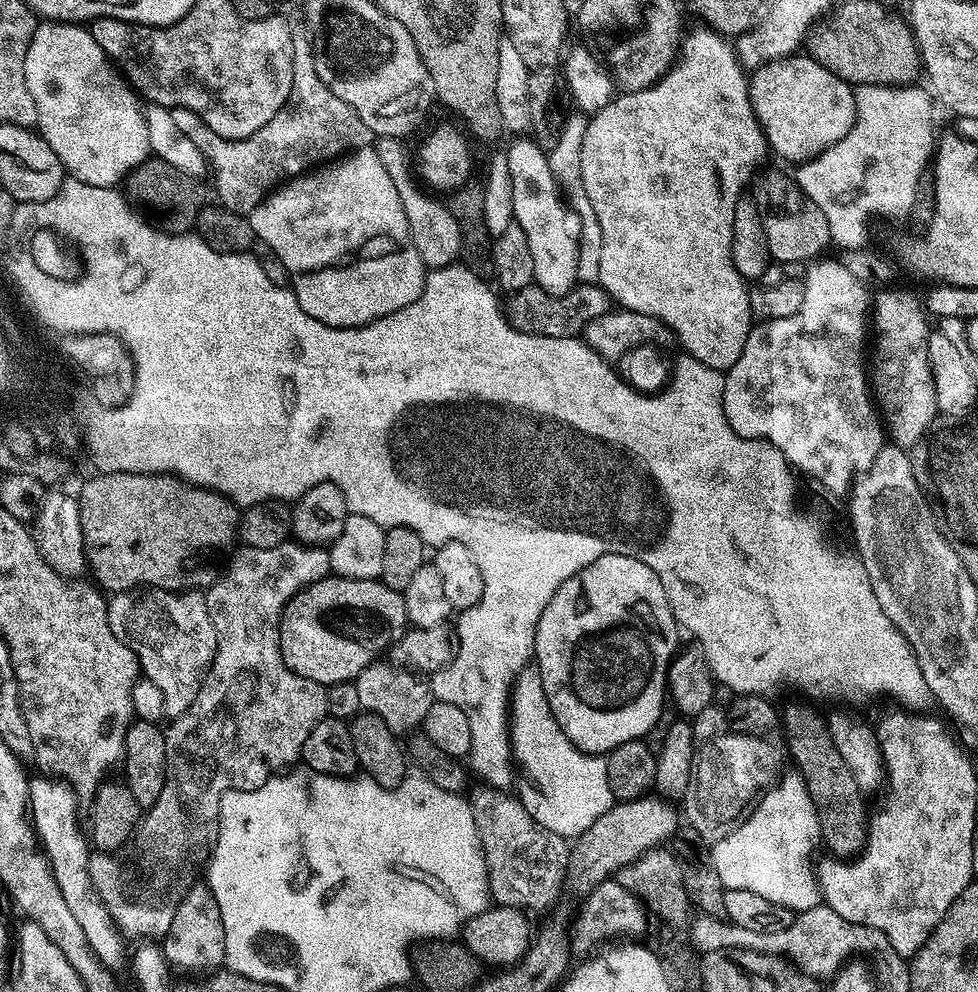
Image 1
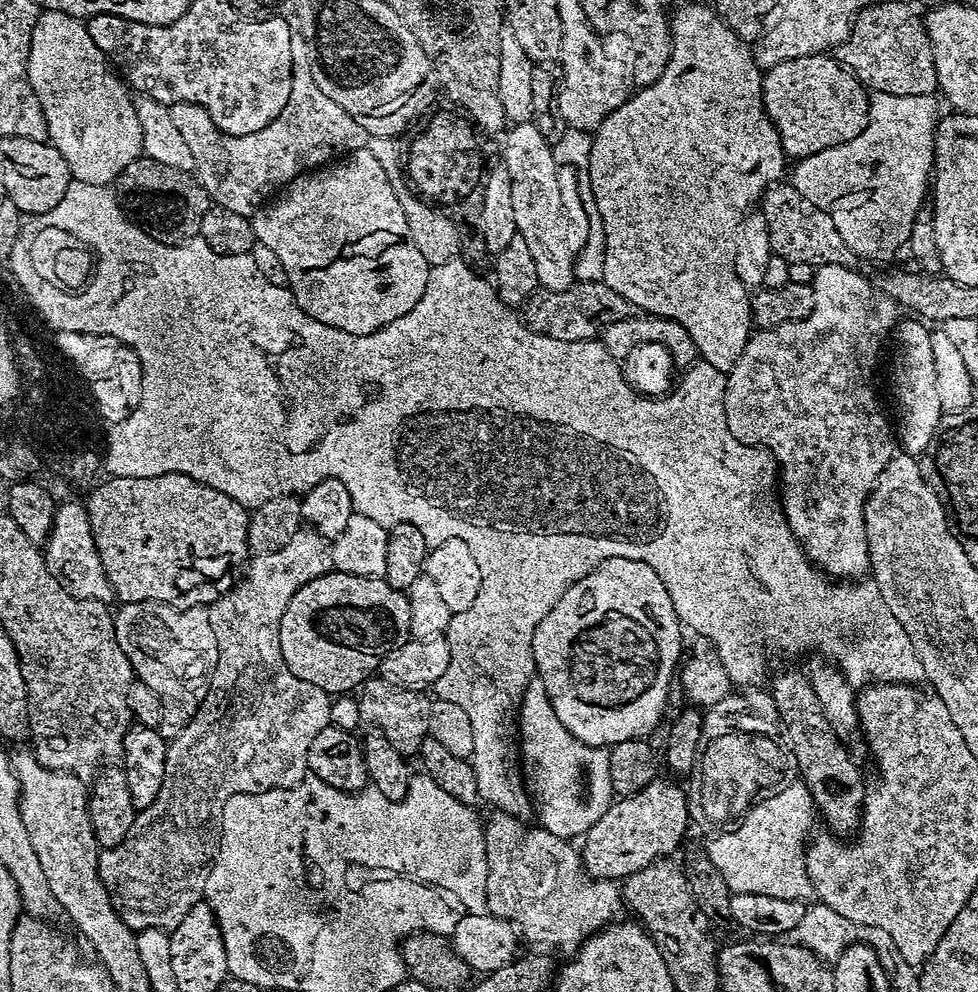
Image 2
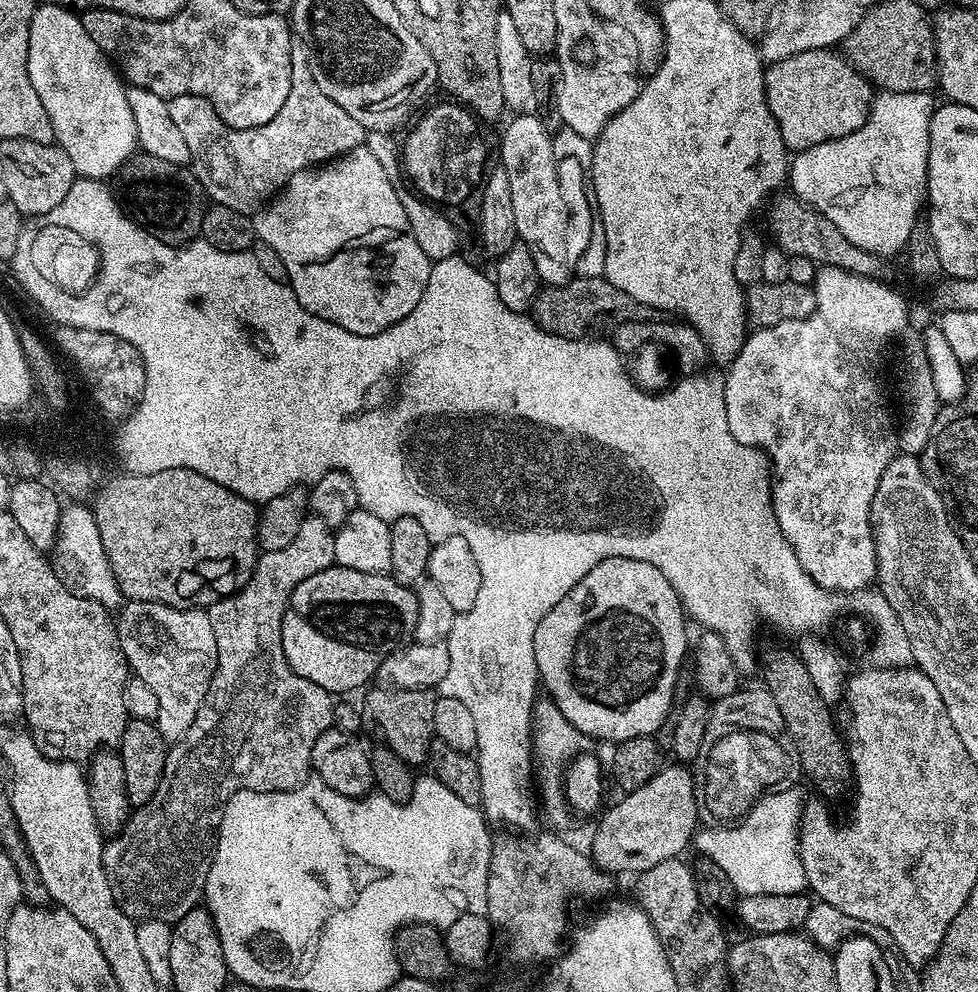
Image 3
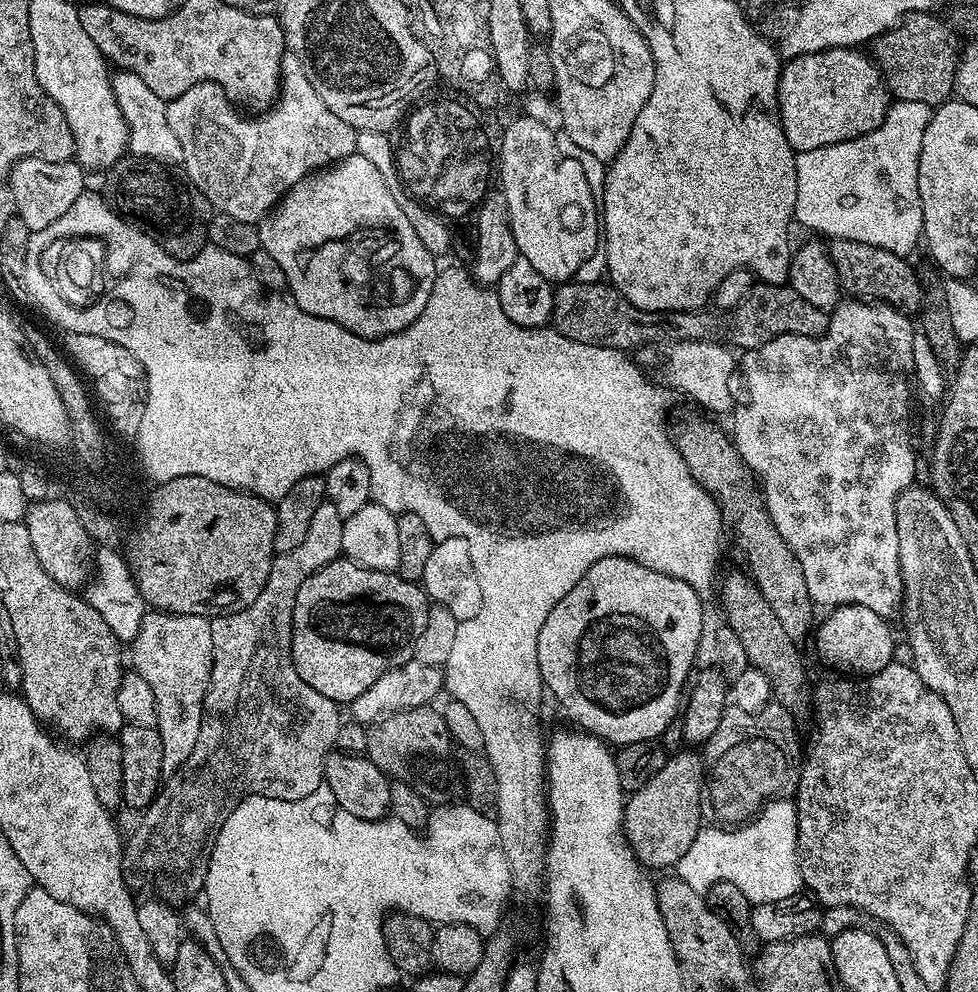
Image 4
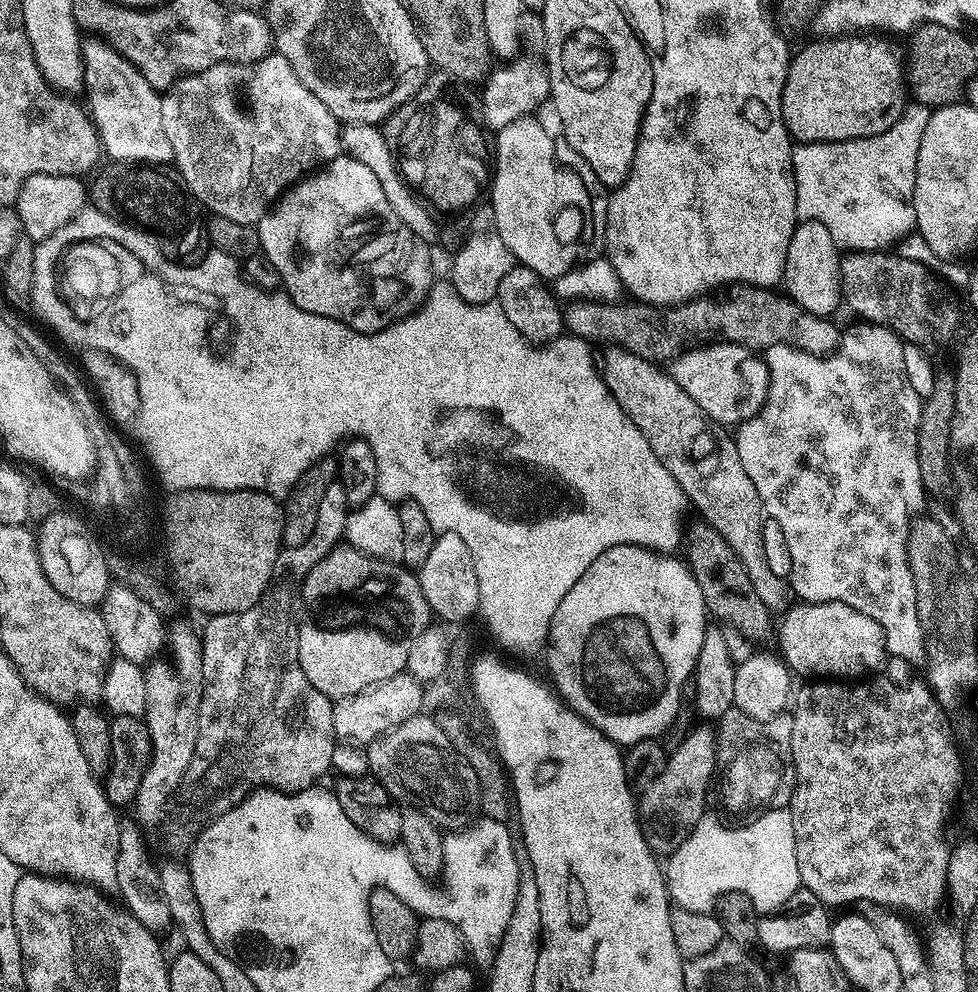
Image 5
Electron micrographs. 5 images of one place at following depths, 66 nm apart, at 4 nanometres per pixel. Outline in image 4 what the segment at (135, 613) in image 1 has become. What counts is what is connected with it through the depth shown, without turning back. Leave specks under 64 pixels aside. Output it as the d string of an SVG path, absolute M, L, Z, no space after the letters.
M152 610L147 613L138 630L138 634L130 642L132 648L131 667L154 690L156 703L155 728L162 738L162 770L165 774L177 772L190 758L190 750L194 750L194 742L198 742L198 730L204 713L204 699L208 693L208 683L212 677L212 621L206 616L176 616L173 612Z

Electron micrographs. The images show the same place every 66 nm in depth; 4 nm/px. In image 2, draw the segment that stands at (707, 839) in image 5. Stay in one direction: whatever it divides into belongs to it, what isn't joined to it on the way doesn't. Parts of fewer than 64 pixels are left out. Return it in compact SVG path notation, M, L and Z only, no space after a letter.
M803 782L785 783L784 787L764 797L752 805L743 820L731 830L724 830L708 848L707 859L718 868L732 892L753 892L754 894L770 894L770 898L786 898L787 900L803 901L804 896L813 895L812 883L806 870L804 854L806 841L809 839L808 827L814 820L812 795Z

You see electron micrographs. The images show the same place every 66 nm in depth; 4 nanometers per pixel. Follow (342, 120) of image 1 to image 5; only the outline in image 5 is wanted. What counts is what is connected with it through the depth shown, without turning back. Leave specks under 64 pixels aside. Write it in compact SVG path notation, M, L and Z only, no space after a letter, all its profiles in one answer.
M279 54L265 56L251 71L253 74L248 80L248 117L240 124L240 92L236 89L236 83L239 82L240 76L236 72L239 72L237 65L215 64L206 70L194 73L193 76L184 76L183 79L176 81L175 85L167 89L160 97L162 102L162 126L166 129L166 138L170 138L175 171L180 179L184 181L185 186L188 187L188 191L200 201L201 205L212 216L230 218L233 222L256 226L259 225L261 218L268 213L269 208L281 196L285 195L297 180L315 172L317 168L328 164L341 155L342 124L334 114L330 114L330 110L326 110L326 106L322 106L322 102L313 92L306 90L304 83L294 74L290 62L286 62L286 58Z

